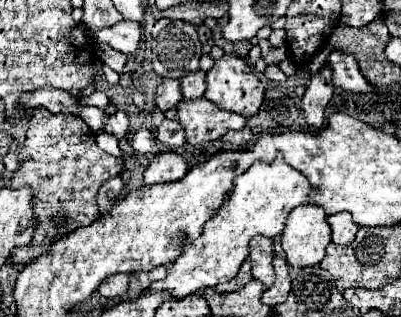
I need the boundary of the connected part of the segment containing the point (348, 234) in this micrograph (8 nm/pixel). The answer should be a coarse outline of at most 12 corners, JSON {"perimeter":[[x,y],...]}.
{"perimeter":[[348,213],[328,217],[332,241],[348,245],[358,225]]}

